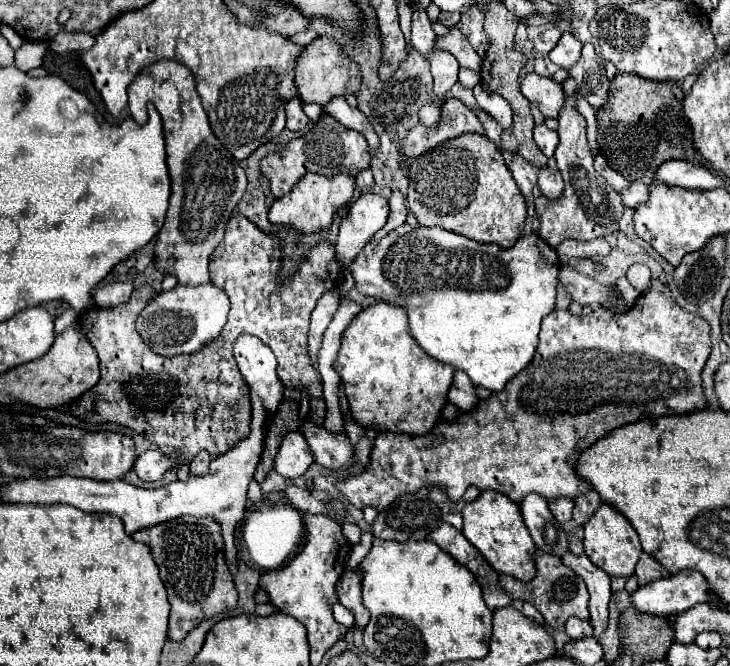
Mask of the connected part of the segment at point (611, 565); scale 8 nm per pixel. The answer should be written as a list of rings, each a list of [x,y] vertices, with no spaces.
[[[602,504],[600,510],[592,516],[592,520],[584,524],[584,550],[586,550],[586,556],[592,560],[592,564],[602,568],[608,576],[628,578],[634,574],[634,566],[638,562],[642,546],[632,524],[612,506]]]

